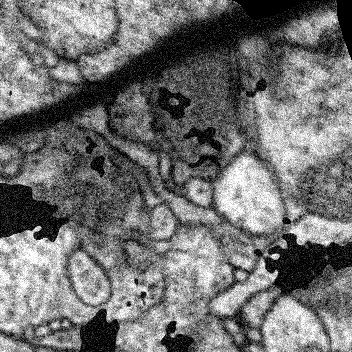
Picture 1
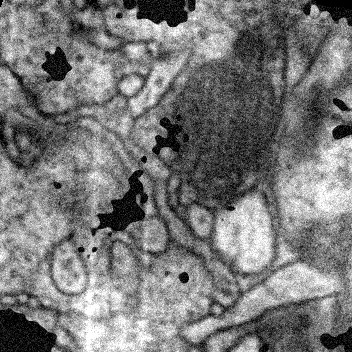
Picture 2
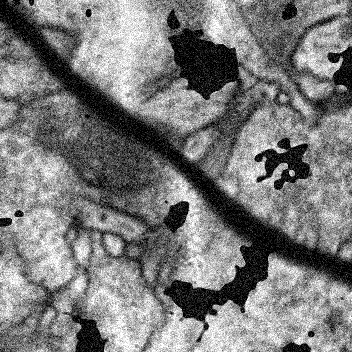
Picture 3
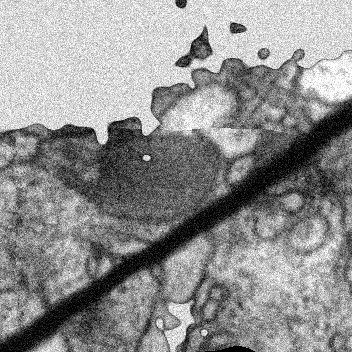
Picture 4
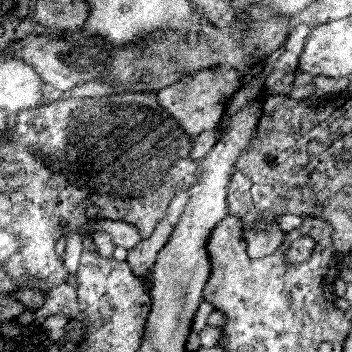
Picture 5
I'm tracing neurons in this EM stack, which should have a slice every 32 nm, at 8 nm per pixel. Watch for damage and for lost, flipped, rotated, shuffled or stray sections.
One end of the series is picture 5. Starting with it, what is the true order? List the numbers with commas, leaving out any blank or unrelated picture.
5, 4, 3, 2, 1

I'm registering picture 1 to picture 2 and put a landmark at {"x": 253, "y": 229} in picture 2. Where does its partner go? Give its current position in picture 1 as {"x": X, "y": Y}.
{"x": 253, "y": 188}

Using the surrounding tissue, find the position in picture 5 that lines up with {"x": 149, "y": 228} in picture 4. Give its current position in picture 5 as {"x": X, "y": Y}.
{"x": 116, "y": 205}

